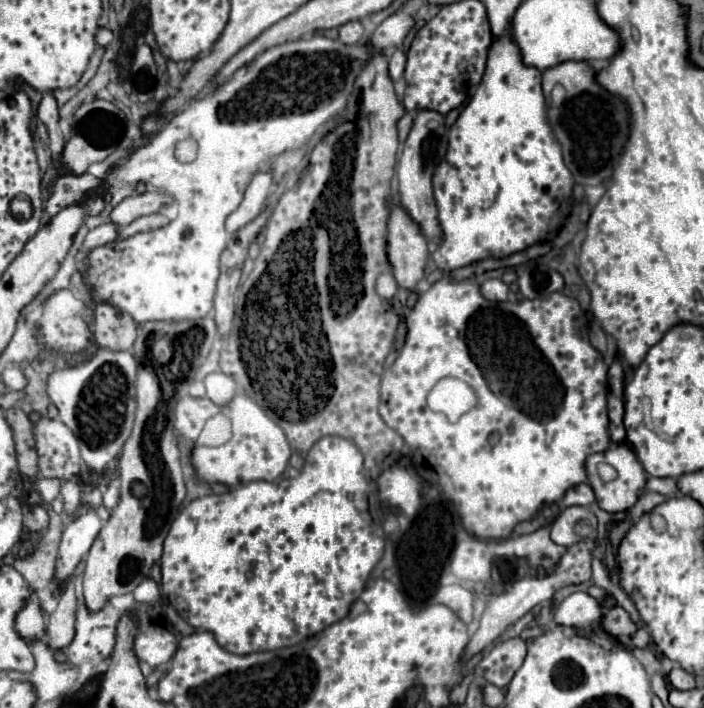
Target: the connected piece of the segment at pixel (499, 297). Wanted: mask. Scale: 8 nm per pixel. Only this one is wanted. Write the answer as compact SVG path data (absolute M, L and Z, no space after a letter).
M490 278L490 280L484 280L480 284L480 292L486 300L492 300L492 302L504 302L508 300L508 286L502 282L502 280L496 280L496 278Z

